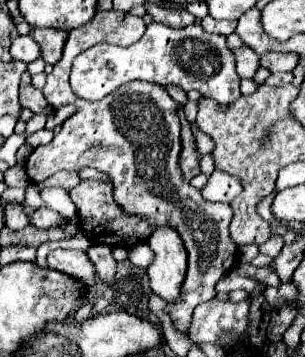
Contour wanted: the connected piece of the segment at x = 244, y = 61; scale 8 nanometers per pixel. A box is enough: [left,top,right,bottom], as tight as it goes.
[227,33,259,78]

